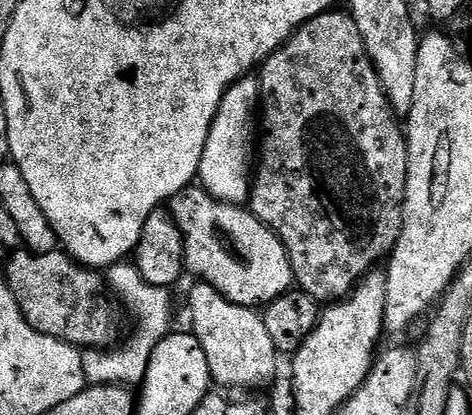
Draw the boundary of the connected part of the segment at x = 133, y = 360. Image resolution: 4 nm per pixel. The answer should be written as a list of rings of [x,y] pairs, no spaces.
[[[133,261],[111,264],[107,268],[107,287],[119,300],[120,306],[132,318],[134,315],[141,324],[138,325],[137,332],[133,336],[130,334],[124,342],[112,349],[86,350],[81,357],[83,373],[86,380],[93,385],[115,385],[137,389],[147,377],[147,367],[151,362],[155,347],[163,341],[174,326],[172,325],[173,299],[169,296],[172,294],[164,287],[151,285],[151,281],[144,279],[143,273],[139,273],[136,262]]]

